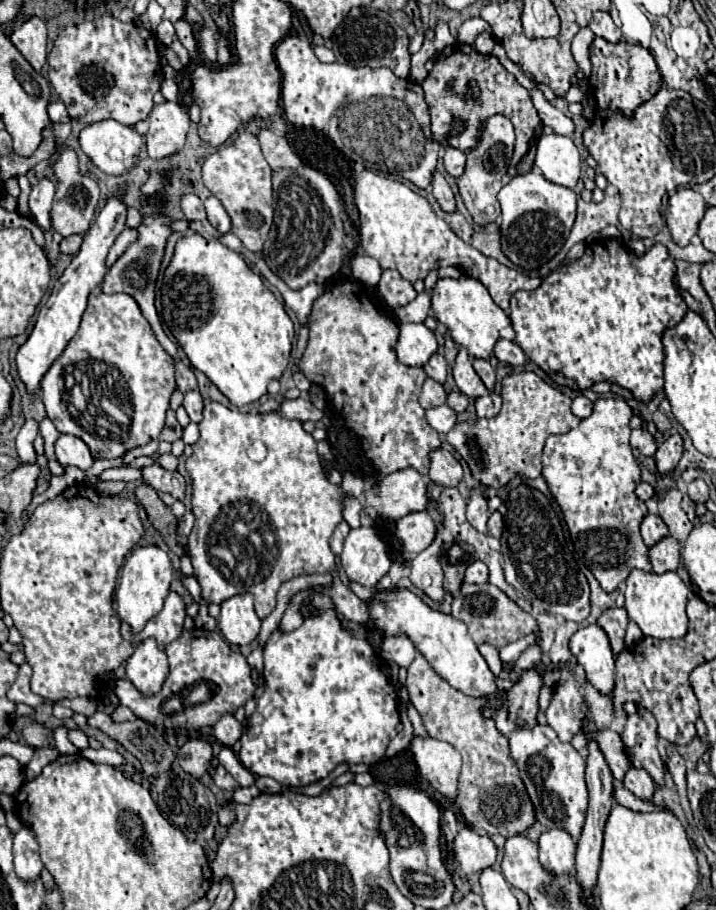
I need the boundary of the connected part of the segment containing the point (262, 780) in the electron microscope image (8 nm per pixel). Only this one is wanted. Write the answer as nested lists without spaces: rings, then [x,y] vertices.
[[[257,777],[255,781],[256,787],[263,793],[279,793],[283,787],[277,781],[270,777]]]

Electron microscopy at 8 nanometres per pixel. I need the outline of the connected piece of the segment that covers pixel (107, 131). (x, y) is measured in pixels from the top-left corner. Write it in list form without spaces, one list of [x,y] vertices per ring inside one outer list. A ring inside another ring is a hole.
[[[105,119],[87,125],[79,133],[79,147],[83,153],[107,175],[123,175],[133,169],[141,159],[141,147],[145,145],[145,137],[137,135],[131,127],[117,123],[115,119]]]

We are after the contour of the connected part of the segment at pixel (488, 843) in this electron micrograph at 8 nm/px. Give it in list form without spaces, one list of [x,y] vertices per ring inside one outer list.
[[[469,827],[459,831],[455,841],[451,843],[451,851],[465,875],[479,873],[485,867],[493,867],[497,859],[497,847],[491,837],[479,835]]]

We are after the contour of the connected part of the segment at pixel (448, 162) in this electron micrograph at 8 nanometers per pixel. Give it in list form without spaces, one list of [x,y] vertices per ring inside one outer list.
[[[445,147],[443,161],[445,161],[445,169],[449,175],[453,175],[455,179],[461,177],[461,173],[465,169],[465,153],[463,151],[459,151],[455,147]]]

